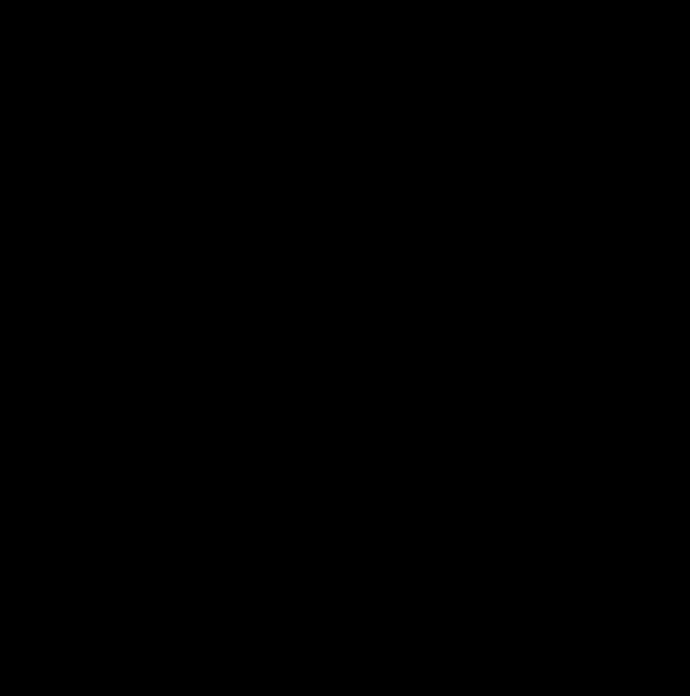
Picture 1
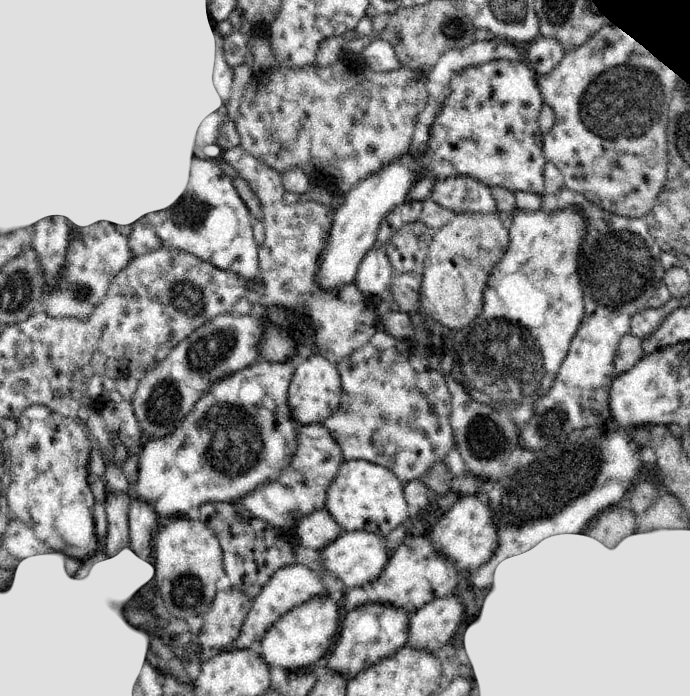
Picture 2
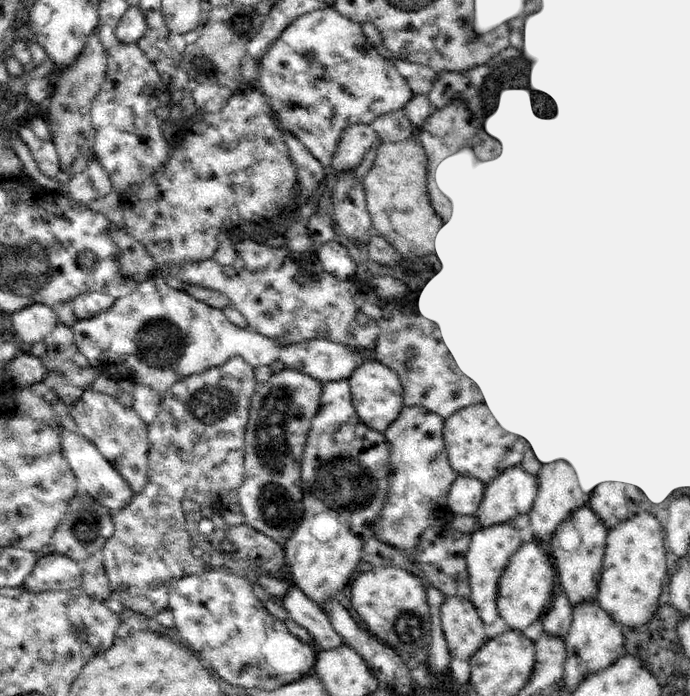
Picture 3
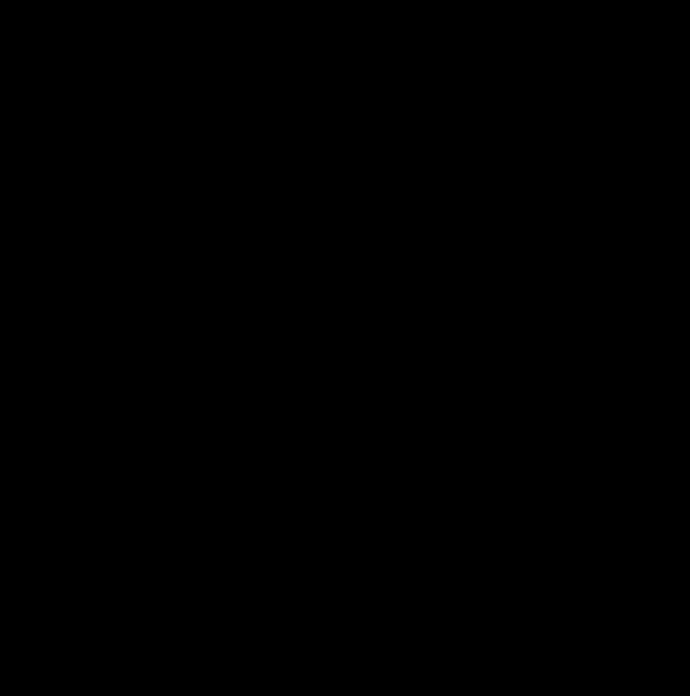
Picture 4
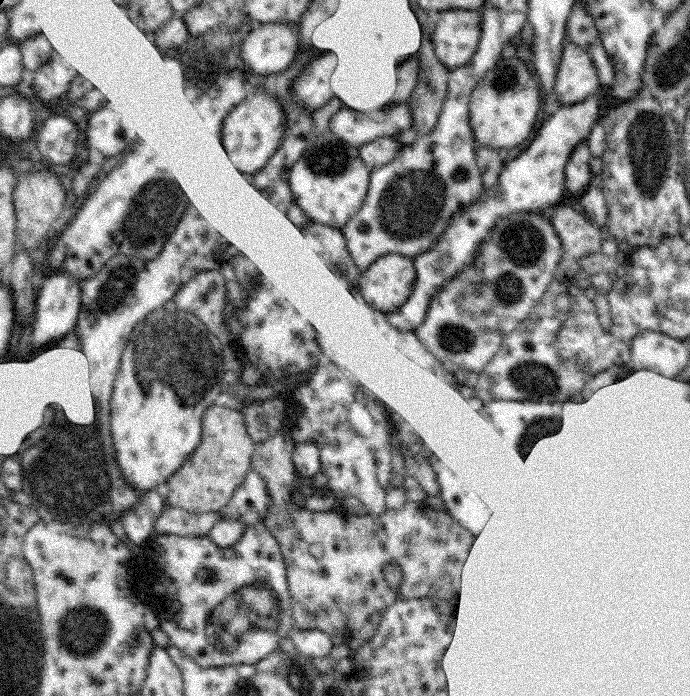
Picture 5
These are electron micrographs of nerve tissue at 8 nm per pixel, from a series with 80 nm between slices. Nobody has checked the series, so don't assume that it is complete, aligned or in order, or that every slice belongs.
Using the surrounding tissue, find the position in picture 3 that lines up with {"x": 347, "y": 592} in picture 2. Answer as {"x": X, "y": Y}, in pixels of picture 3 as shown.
{"x": 533, "y": 520}

